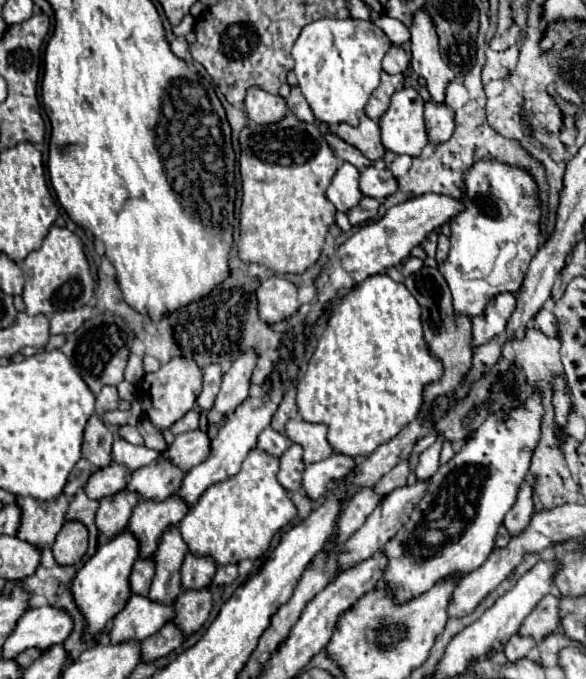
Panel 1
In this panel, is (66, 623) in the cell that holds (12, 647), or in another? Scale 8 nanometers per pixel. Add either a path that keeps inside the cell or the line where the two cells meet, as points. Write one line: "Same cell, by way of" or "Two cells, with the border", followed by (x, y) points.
Same cell, by way of (21, 631), (58, 621)

